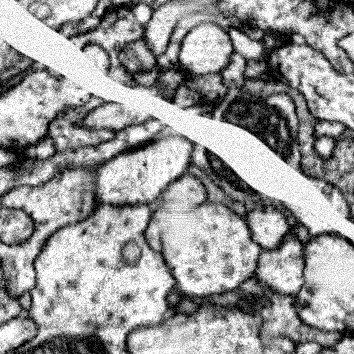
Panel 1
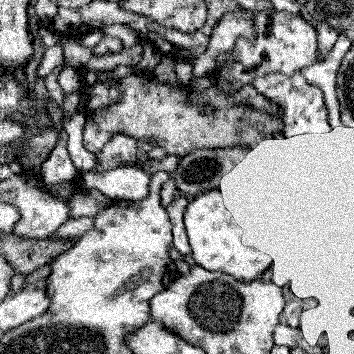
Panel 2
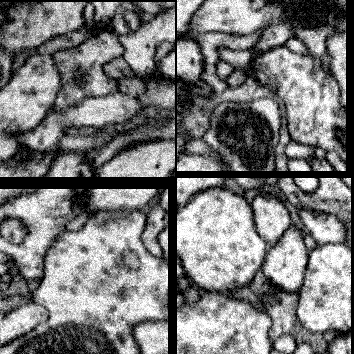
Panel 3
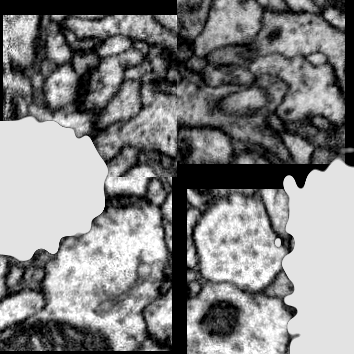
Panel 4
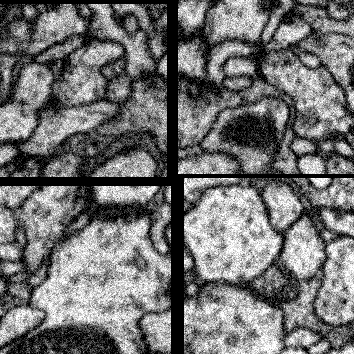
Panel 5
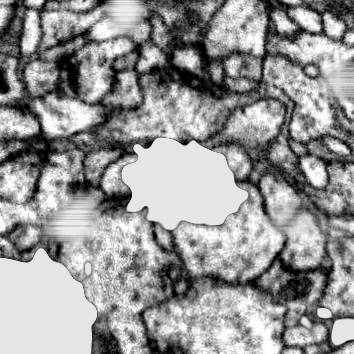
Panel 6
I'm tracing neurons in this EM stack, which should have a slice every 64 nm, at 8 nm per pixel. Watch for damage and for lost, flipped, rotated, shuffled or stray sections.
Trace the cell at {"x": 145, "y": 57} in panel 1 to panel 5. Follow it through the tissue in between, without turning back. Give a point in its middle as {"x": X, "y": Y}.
{"x": 111, "y": 71}

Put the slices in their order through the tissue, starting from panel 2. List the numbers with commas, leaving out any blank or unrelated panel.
2, 4, 6, 5, 3, 1

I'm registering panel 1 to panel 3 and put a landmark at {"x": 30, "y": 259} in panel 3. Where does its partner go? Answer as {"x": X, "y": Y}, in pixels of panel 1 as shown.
{"x": 26, "y": 263}

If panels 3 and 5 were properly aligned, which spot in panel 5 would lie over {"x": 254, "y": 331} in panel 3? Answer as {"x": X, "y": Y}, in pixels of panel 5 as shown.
{"x": 255, "y": 329}

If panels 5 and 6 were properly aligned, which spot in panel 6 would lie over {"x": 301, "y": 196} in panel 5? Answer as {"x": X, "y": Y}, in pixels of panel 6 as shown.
{"x": 298, "y": 194}

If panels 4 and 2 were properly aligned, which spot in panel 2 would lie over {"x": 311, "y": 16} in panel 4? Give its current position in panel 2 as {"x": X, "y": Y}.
{"x": 306, "y": 24}

